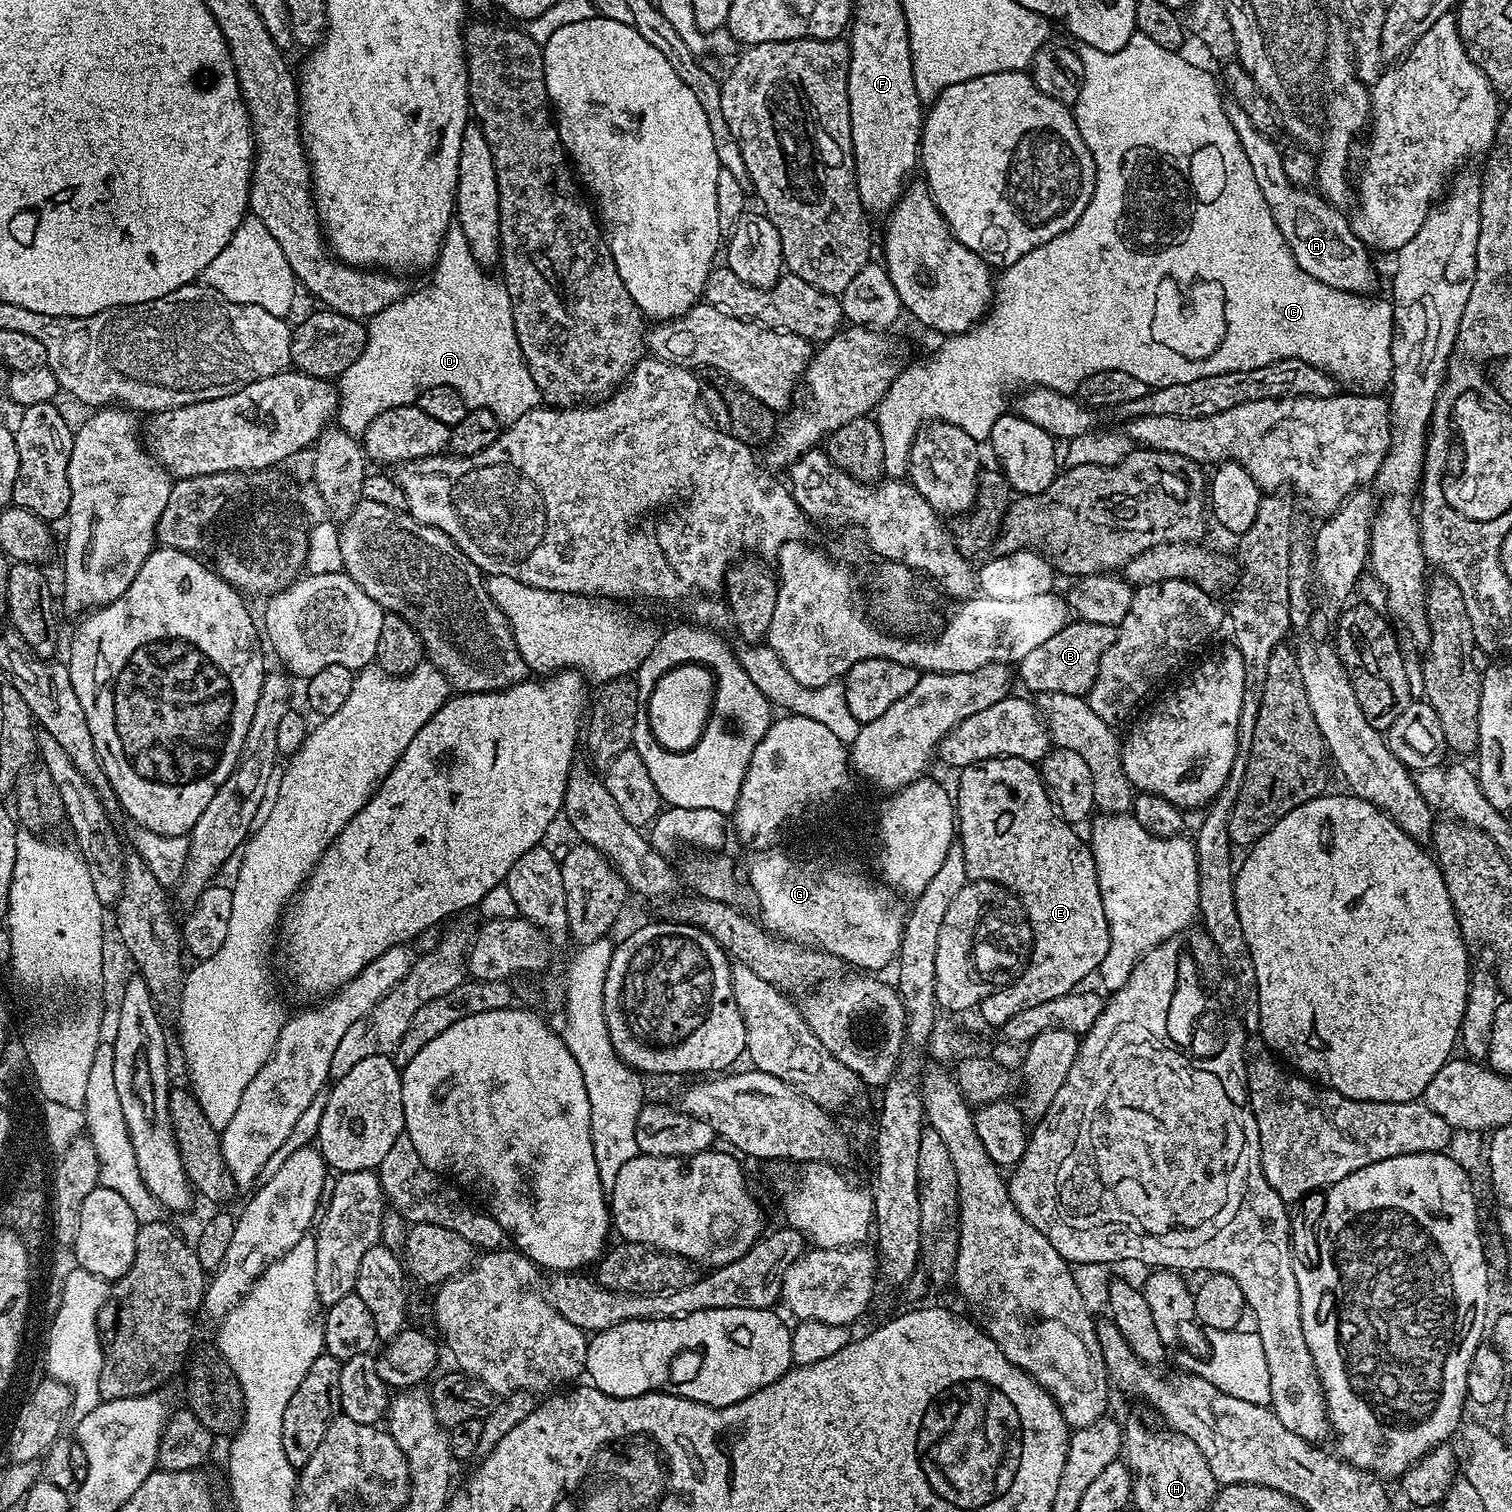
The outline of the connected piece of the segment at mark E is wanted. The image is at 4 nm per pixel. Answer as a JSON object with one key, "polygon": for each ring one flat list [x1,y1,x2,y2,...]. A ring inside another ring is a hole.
{"polygon":[[999,756,990,758,982,762,974,762,970,766,959,769,960,781,954,787,954,803,956,805,956,819,958,821,958,842,966,854,966,874,969,880,992,880,995,884,1000,884,1003,888,1009,888,1020,900,1020,905,1024,907,1024,915,1027,916,1029,924,1032,926,1032,954,1024,965,1023,972,1015,980,1009,982,1005,988,999,992,988,996,980,1001,978,1005,979,1016,985,1025,997,1024,1003,1026,1008,1019,1014,1018,1020,1011,1028,1010,1032,1006,1041,1005,1042,1002,1049,1002,1050,999,1060,998,1068,992,1077,991,1085,982,1088,975,1095,973,1100,967,1102,958,1110,950,1110,926,1106,922,1106,910,1102,910,1102,894,1098,890,1098,874,1096,873,1096,863,1092,857,1092,849,1079,836,1077,829,1073,825,1067,824,1054,809,1050,798,1044,789,1044,783,1040,780,1039,767,1031,760,1022,758,1010,758,1009,756]]}

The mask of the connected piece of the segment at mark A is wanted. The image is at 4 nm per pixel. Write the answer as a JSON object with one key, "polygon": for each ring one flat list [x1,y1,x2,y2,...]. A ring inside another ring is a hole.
{"polygon":[[1232,102,1227,105,1226,111,1242,142,1242,150,1246,150,1250,170,1254,170,1254,178,1258,178,1262,198,1266,198,1266,206,1270,206,1274,222,1278,230,1282,230,1282,238,1286,238,1286,246,1290,246,1290,254,1294,254,1294,262,1298,262,1298,266,1306,270,1310,278,1318,278,1318,282,1326,282,1326,286,1343,292,1371,293,1371,288,1376,284,1373,253,1354,234,1351,219,1347,215,1343,216,1340,213,1343,211,1324,199,1319,191,1292,183,1286,174,1284,152,1276,149,1275,142,1267,140,1256,129,1259,128,1257,121,1248,117,1244,107]]}

